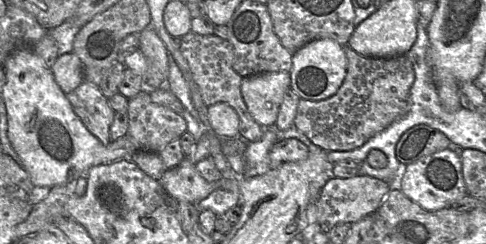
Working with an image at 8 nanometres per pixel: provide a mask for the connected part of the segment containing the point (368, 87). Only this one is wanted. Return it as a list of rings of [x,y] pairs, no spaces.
[[[348,45],[344,46],[344,51],[347,73],[337,93],[319,101],[301,99],[294,119],[295,127],[325,151],[347,151],[361,147],[411,108],[410,94],[415,72],[406,54],[366,57]]]

